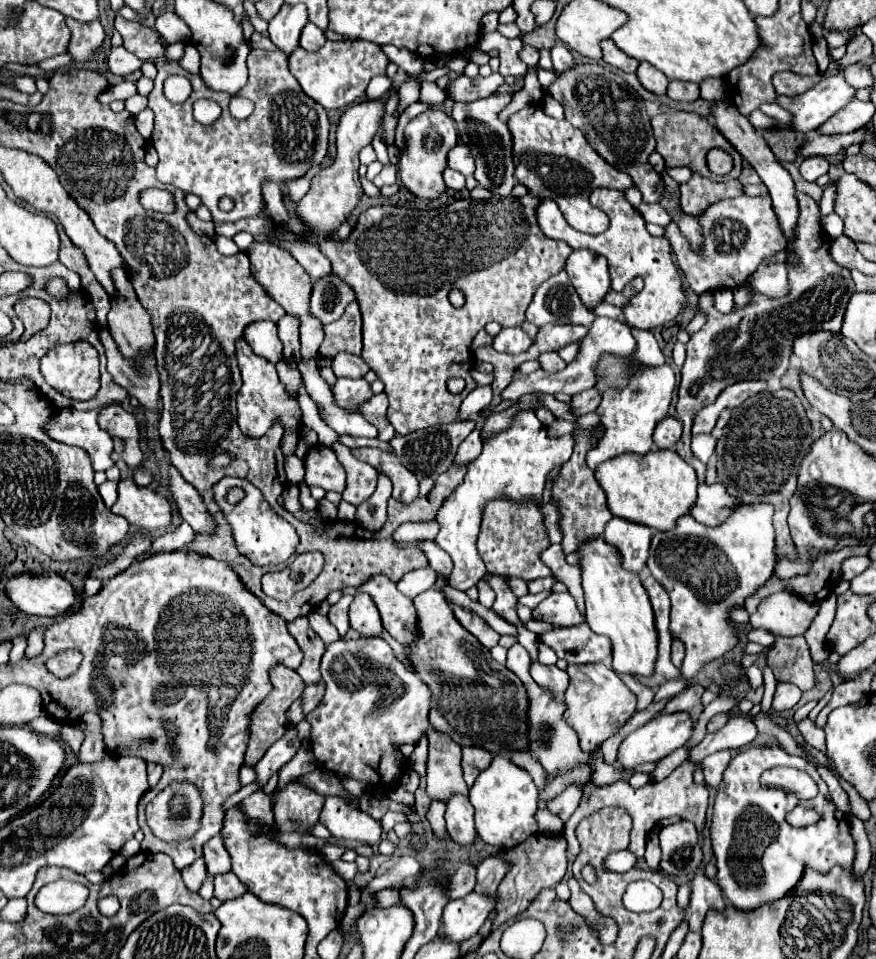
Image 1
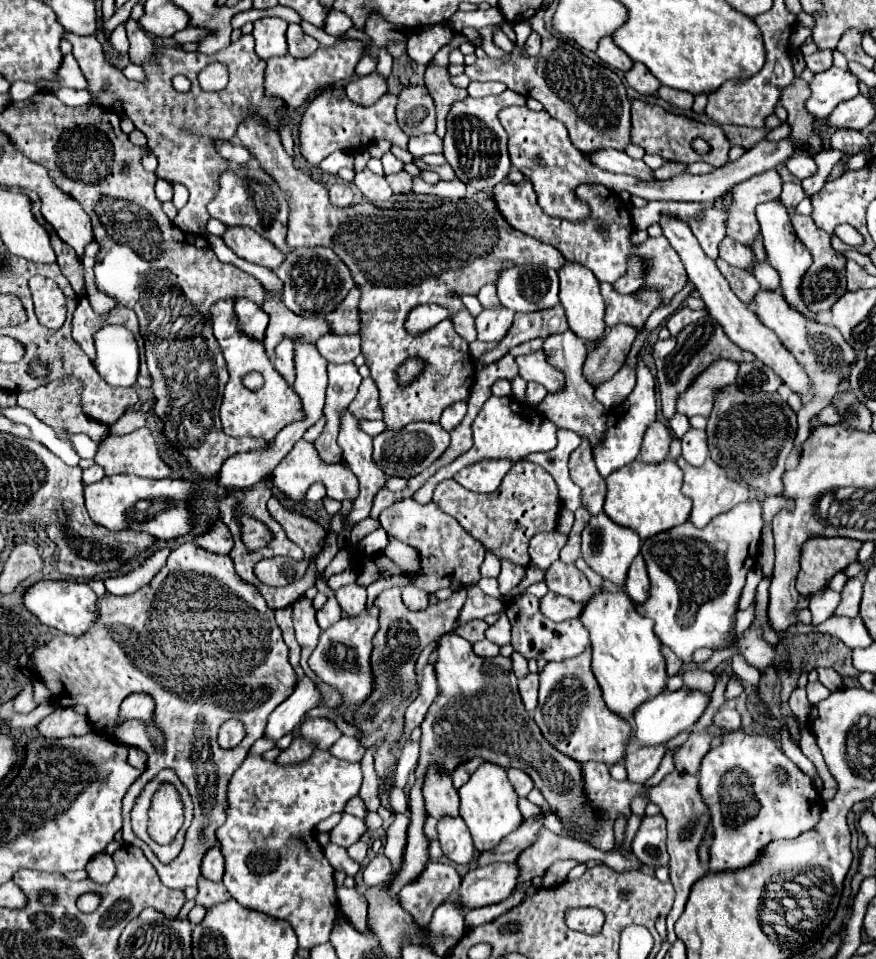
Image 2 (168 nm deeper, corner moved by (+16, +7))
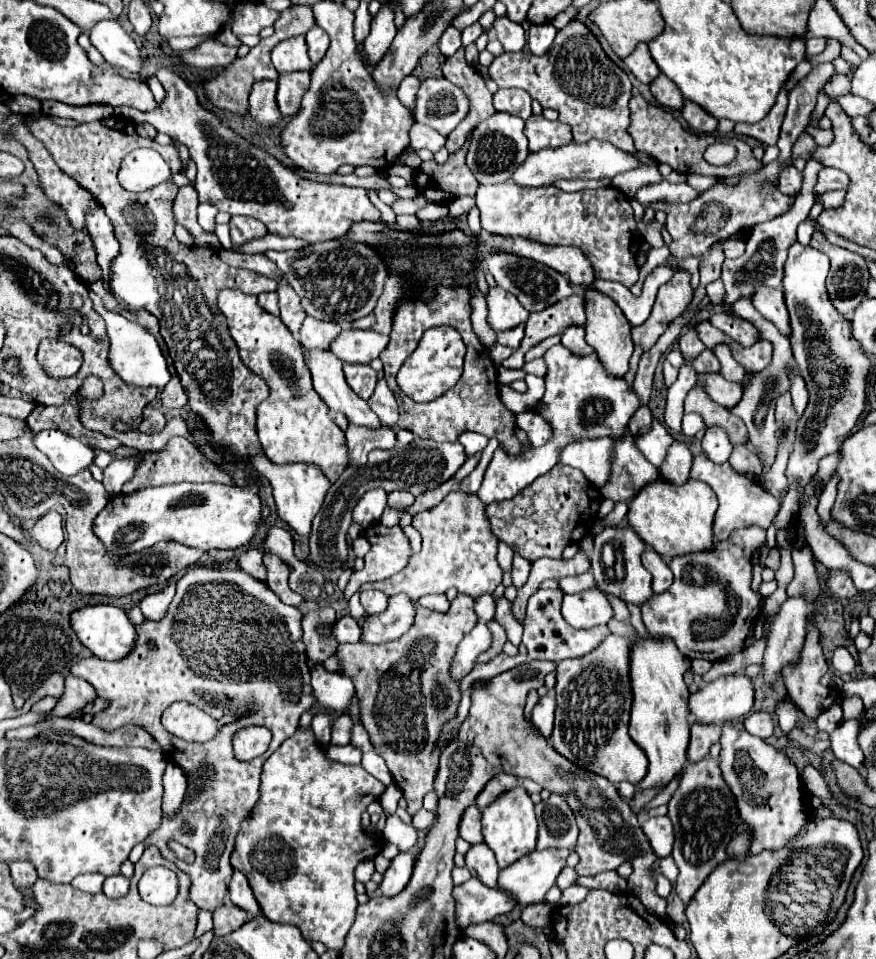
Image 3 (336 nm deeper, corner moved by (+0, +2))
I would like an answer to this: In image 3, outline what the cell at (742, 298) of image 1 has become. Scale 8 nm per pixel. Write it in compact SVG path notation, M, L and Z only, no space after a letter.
M808 159L806 161L806 167L804 167L804 185L794 201L794 205L770 219L770 221L764 221L760 225L756 225L752 231L750 231L750 237L746 241L746 253L738 259L726 259L724 265L722 265L722 281L724 281L724 303L716 306L716 311L723 311L723 307L726 305L732 305L738 297L752 297L754 289L758 285L770 285L770 287L780 287L782 283L782 275L784 275L784 261L786 261L786 255L788 255L788 247L796 241L796 227L808 217L812 205L814 205L814 195L812 195L812 189L816 185L816 177L818 177L818 171L824 169L822 163L818 163L816 159Z

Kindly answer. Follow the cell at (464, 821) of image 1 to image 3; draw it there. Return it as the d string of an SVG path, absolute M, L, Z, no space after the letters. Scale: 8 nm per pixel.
M472 845L466 853L466 869L472 873L472 877L480 879L486 887L496 889L498 887L498 865L496 857L492 857L492 849L488 845Z

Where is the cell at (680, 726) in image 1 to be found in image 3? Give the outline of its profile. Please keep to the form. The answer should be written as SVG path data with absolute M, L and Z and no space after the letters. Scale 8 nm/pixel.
M722 675L690 695L690 713L700 723L724 723L750 713L754 683L746 675Z

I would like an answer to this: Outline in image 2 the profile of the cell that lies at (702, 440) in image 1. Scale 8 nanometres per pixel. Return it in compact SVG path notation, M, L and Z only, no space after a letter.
M676 414L672 420L670 420L670 430L672 430L672 434L676 436L676 438L684 438L684 434L688 432L688 430L692 430L692 426L690 426L690 420L686 418L686 416L682 416L682 414Z

